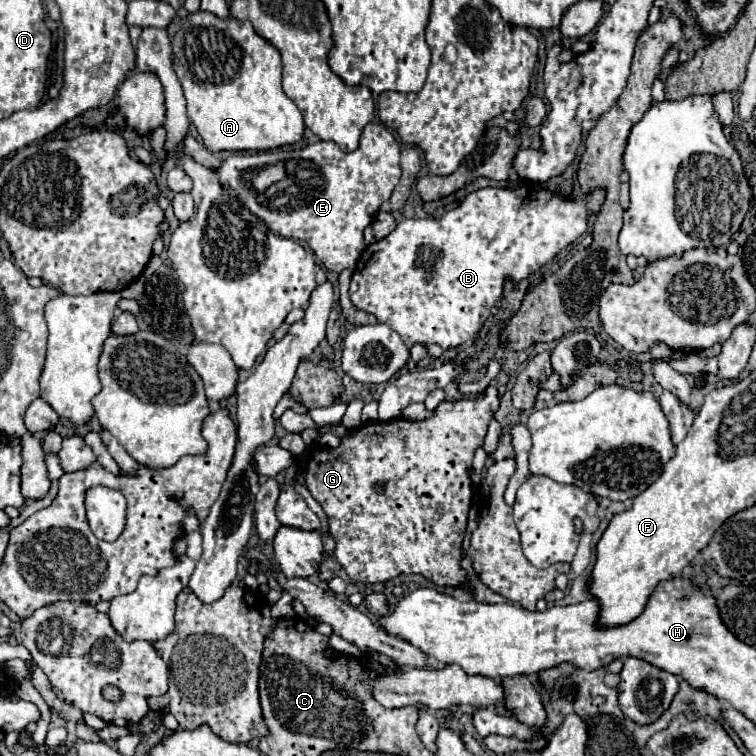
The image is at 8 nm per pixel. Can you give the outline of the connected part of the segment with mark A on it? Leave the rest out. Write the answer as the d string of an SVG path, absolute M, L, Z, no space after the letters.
M211 12L187 14L177 22L173 34L173 68L183 86L187 116L211 152L219 150L271 150L295 144L303 138L303 116L281 88L281 54L269 40L259 36L249 20L217 18Z

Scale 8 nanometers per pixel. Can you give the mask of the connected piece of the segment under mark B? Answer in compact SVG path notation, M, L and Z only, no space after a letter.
M521 182L521 186L511 190L481 188L471 192L459 208L443 214L441 220L403 220L389 236L369 244L351 276L351 302L355 308L375 314L379 322L393 328L409 348L413 344L439 344L443 350L455 348L481 330L489 308L501 296L503 280L507 276L515 282L523 280L553 260L587 230L587 216L597 214L603 200L605 192L601 188L587 194L585 200L575 200L551 194L533 182Z

